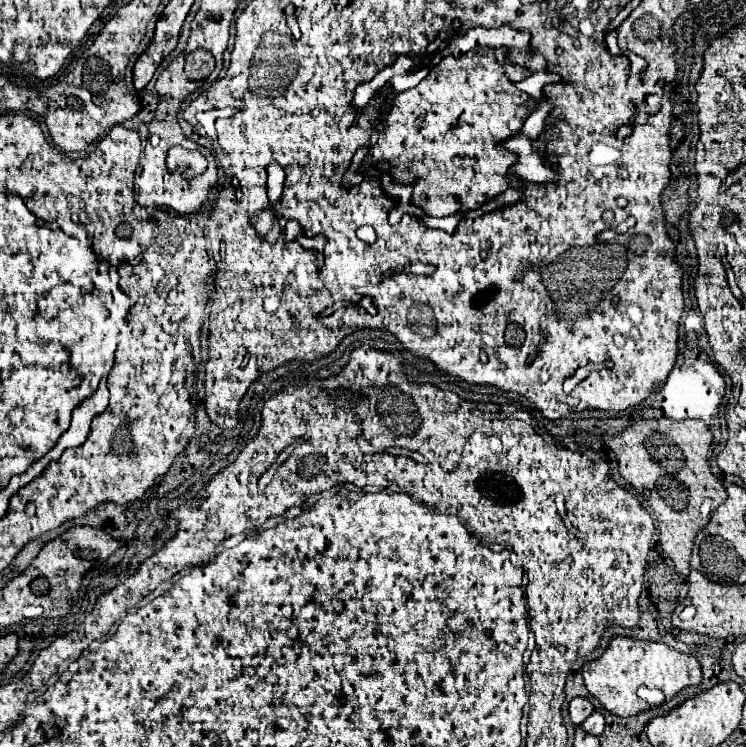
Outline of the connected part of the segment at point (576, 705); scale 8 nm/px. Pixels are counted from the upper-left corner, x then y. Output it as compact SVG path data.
M574 697L574 699L570 701L568 711L570 711L570 721L572 721L574 725L580 725L580 723L594 711L594 705L592 705L588 699L584 699L584 697Z

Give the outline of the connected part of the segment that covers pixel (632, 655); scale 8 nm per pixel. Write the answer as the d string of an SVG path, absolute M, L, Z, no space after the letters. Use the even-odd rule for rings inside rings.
M614 635L602 657L582 665L582 677L590 695L594 695L604 705L604 709L614 715L630 717L644 711L642 699L636 695L638 685L658 687L664 691L666 699L672 699L680 689L698 685L702 679L702 671L694 655L680 653L658 641L640 641L624 635Z

